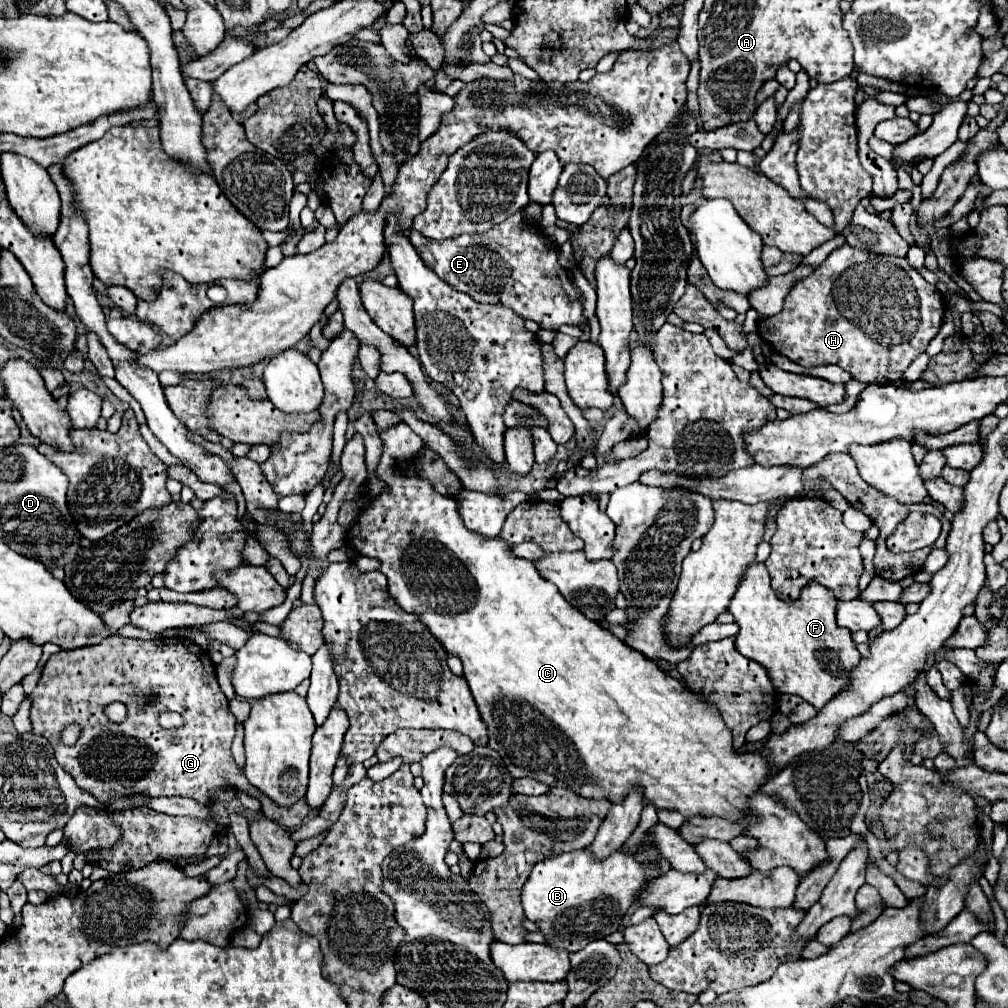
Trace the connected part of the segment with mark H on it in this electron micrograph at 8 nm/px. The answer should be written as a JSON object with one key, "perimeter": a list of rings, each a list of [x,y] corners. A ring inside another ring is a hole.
{"perimeter":[[[838,247],[828,255],[828,259],[816,267],[808,277],[798,279],[778,315],[760,319],[758,335],[772,345],[772,349],[790,361],[814,367],[836,363],[848,371],[854,379],[864,383],[894,383],[902,377],[904,369],[926,351],[930,339],[940,331],[944,319],[944,297],[928,283],[906,259],[882,257],[870,251],[858,251],[852,247]]]}

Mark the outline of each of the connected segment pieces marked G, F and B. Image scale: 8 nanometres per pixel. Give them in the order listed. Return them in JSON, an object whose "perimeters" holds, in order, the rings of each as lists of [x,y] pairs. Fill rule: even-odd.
{"perimeters":[[[[110,635],[98,645],[52,655],[32,691],[30,721],[32,733],[50,741],[58,763],[74,777],[76,785],[102,803],[142,793],[150,797],[180,795],[200,805],[212,805],[212,793],[236,789],[256,797],[262,803],[262,813],[286,829],[302,825],[312,811],[304,797],[290,807],[276,805],[260,789],[250,785],[244,771],[234,763],[230,745],[236,719],[216,681],[210,653],[190,639],[142,641]],[[136,691],[142,699],[150,691],[158,697],[154,703],[144,703],[142,711]],[[112,701],[122,701],[128,707],[128,719],[124,723],[112,723],[104,717],[102,709]],[[160,711],[178,711],[184,717],[184,727],[176,731],[180,743],[174,743],[172,731],[160,729]],[[68,723],[82,727],[74,747],[60,743],[60,731]]],[[[752,561],[744,569],[728,611],[740,627],[736,649],[770,671],[776,691],[800,695],[816,709],[822,709],[826,701],[830,701],[830,695],[846,683],[846,669],[858,663],[860,653],[856,651],[850,631],[836,625],[838,599],[834,597],[834,591],[818,581],[810,581],[800,593],[802,595],[796,601],[784,601],[770,589],[766,565]]],[[[580,849],[580,851],[562,853],[558,857],[538,861],[534,865],[534,869],[522,889],[522,907],[524,907],[526,917],[540,927],[540,931],[548,937],[548,943],[552,947],[560,947],[560,949],[574,953],[574,951],[586,947],[592,939],[618,931],[618,927],[622,925],[622,919],[624,919],[622,915],[626,915],[630,911],[630,907],[634,907],[638,903],[638,895],[644,887],[646,887],[644,865],[640,861],[636,861],[634,855],[618,849],[618,851],[612,851],[612,855],[606,859],[596,859],[592,851]]]]}

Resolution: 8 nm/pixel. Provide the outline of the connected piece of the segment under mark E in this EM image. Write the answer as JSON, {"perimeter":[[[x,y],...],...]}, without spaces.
{"perimeter":[[[516,211],[486,233],[460,235],[442,241],[428,239],[412,229],[410,243],[426,267],[472,299],[482,303],[504,303],[544,329],[558,329],[560,325],[580,327],[582,323],[588,323],[584,317],[584,295],[560,267],[556,245],[542,235],[540,227],[528,223],[522,211]]]}

